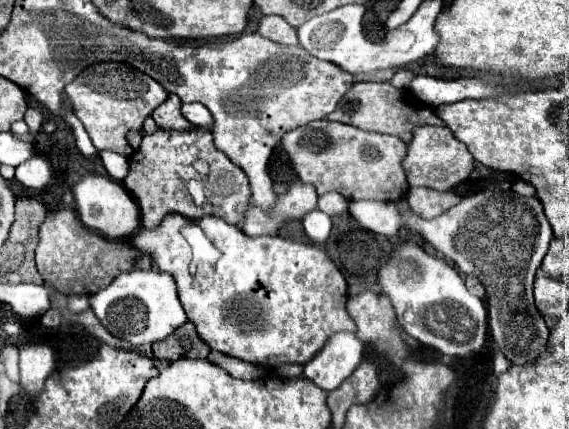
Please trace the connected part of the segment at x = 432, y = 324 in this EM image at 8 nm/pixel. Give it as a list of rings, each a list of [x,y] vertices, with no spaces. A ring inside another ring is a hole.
[[[414,242],[394,246],[392,256],[378,272],[382,294],[392,302],[398,324],[418,342],[448,356],[478,352],[486,342],[488,312],[484,302],[470,294],[460,274],[442,258],[430,256]]]

